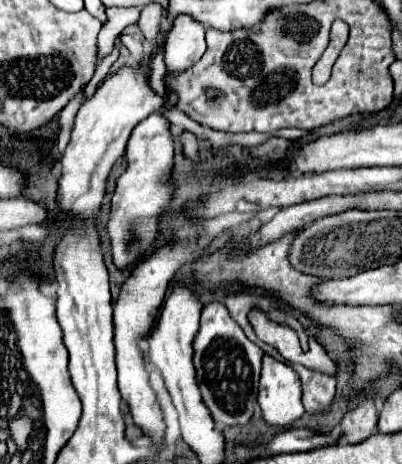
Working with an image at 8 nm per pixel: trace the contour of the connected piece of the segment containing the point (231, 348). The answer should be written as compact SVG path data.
M212 302L202 310L200 332L194 340L194 366L198 370L202 398L206 398L206 406L218 424L234 426L250 422L254 400L258 396L262 356L264 352L246 338L242 328L230 318L224 304Z

